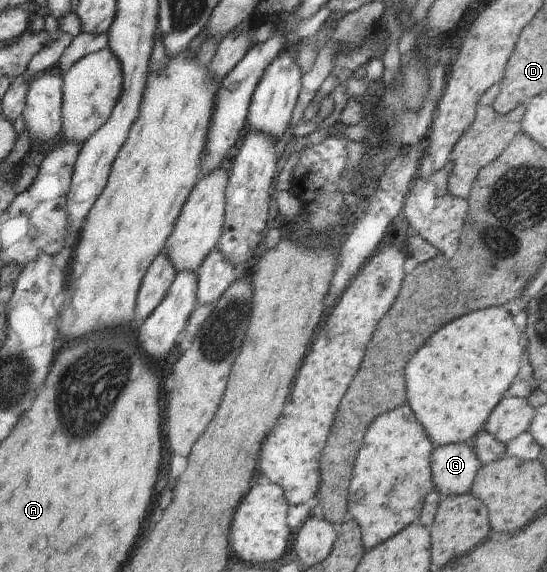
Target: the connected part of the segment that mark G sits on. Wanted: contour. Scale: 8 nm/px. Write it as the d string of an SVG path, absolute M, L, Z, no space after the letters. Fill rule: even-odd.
M466 443L437 446L430 454L435 490L444 497L470 492L482 462Z

